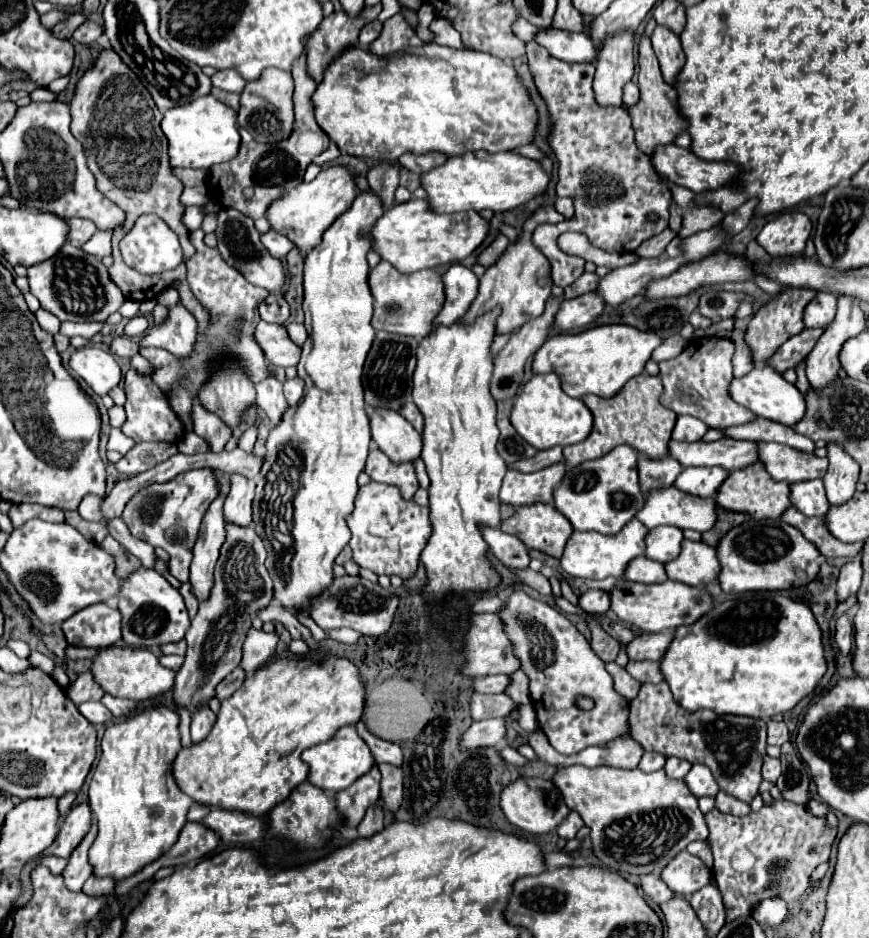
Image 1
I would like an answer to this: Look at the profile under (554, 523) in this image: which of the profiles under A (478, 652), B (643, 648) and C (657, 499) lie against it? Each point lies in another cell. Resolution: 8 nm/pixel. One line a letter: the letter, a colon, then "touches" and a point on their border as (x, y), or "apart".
A: apart
B: apart
C: apart

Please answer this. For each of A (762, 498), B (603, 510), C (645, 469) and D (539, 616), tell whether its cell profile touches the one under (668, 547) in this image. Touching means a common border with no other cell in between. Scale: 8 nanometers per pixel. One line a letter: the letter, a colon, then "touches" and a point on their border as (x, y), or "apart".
A: apart
B: apart
C: apart
D: apart

